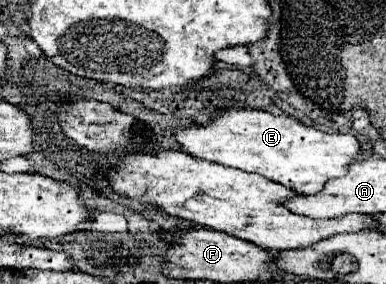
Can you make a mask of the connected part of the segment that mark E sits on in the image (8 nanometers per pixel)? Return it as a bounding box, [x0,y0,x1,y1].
[175,108,361,194]

